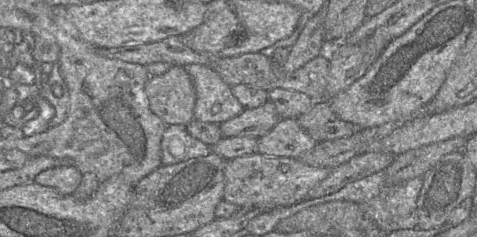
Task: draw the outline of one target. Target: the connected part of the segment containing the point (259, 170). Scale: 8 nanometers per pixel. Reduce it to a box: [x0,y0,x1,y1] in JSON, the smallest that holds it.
[223,153,331,211]

